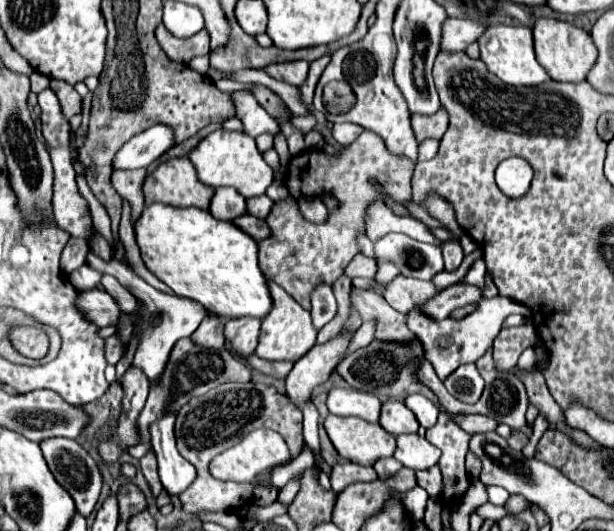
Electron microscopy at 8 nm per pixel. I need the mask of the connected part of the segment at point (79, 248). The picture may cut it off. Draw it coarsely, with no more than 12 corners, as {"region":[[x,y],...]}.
{"region":[[71,237],[63,255],[61,269],[69,275],[87,263],[87,239]]}

